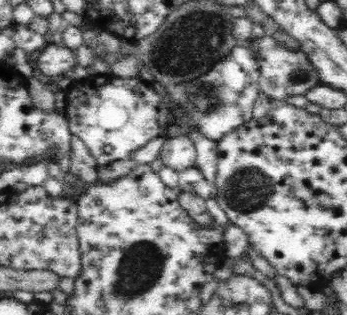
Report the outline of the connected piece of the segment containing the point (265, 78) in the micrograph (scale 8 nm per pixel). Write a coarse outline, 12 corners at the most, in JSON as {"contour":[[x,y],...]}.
{"contour":[[271,36],[259,51],[258,89],[280,102],[320,83],[301,51]]}

